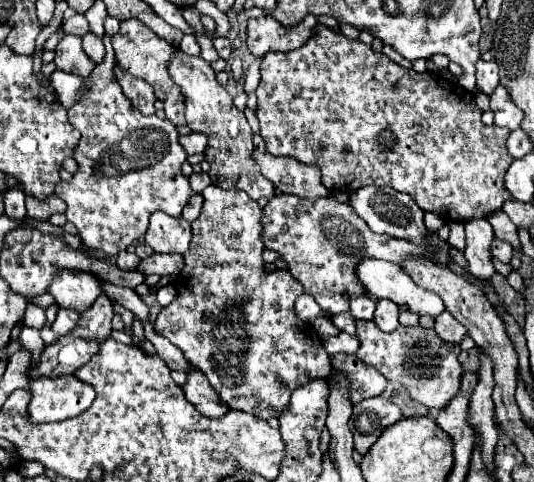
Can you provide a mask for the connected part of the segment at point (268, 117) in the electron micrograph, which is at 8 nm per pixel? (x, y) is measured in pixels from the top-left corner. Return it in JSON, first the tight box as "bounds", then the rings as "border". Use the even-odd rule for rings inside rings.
{"bounds":[255,25,513,221],"border":[[[325,25],[317,27],[317,33],[311,41],[307,41],[303,47],[287,53],[267,53],[261,63],[261,81],[255,89],[257,95],[257,109],[255,115],[259,119],[261,137],[265,141],[265,147],[271,155],[289,155],[303,163],[319,165],[321,169],[321,181],[329,191],[341,191],[341,193],[353,193],[355,189],[361,189],[365,185],[377,185],[377,187],[393,187],[401,193],[411,195],[411,199],[423,209],[437,213],[443,221],[467,221],[471,217],[489,217],[489,213],[499,211],[507,199],[511,199],[511,193],[503,187],[503,177],[513,163],[513,157],[507,153],[505,141],[509,131],[501,127],[487,127],[481,123],[481,109],[475,105],[475,99],[471,93],[463,93],[459,89],[453,89],[453,83],[445,83],[435,73],[417,73],[413,69],[405,69],[391,59],[387,59],[381,53],[375,53],[371,45],[361,43],[359,39],[349,41],[343,37],[343,33],[333,33]]]}

